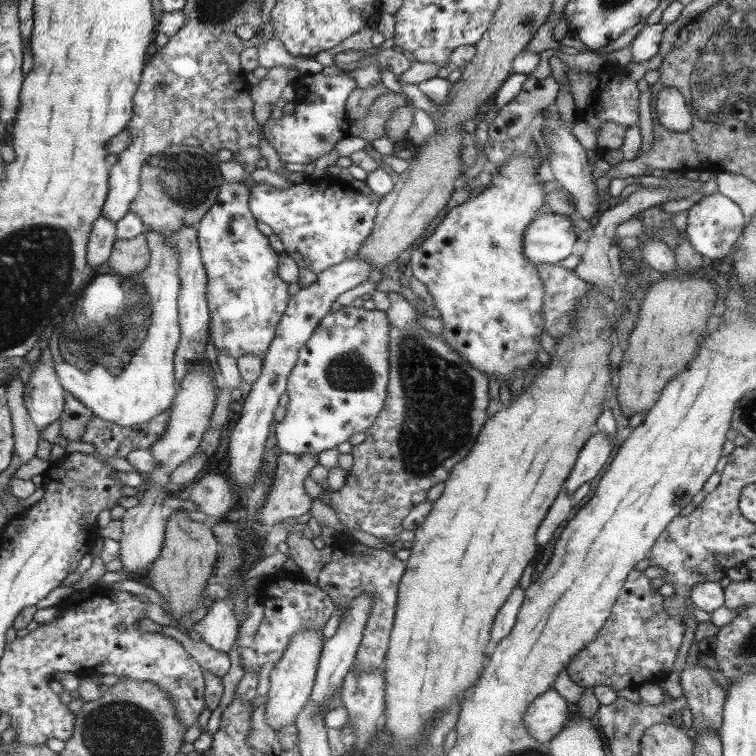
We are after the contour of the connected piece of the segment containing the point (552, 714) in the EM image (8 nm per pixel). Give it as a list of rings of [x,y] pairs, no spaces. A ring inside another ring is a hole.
[[[548,689],[528,705],[524,726],[540,744],[549,743],[566,725],[568,700],[559,691]]]

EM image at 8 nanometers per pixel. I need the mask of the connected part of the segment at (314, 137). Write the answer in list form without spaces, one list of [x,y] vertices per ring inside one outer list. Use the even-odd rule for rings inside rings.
[[[346,73],[339,76],[330,74],[330,104],[324,100],[314,104],[298,104],[294,114],[290,113],[290,116],[284,115],[278,119],[268,118],[264,122],[265,138],[276,149],[280,160],[292,164],[315,162],[329,154],[340,140],[349,136],[352,121],[346,114],[344,105],[348,96],[356,88],[354,78],[350,78]]]

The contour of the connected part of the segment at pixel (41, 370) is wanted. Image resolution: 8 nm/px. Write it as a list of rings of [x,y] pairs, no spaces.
[[[46,351],[44,358],[38,358],[32,366],[32,374],[26,390],[28,414],[40,432],[57,418],[61,418],[66,406],[65,388],[58,380],[52,356]]]

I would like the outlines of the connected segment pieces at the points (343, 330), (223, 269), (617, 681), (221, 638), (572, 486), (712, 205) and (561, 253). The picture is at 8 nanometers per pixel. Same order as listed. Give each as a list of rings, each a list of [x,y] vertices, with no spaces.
[[[348,305],[333,308],[316,326],[307,344],[299,350],[299,361],[288,380],[289,403],[283,421],[276,426],[276,440],[284,453],[315,454],[348,441],[352,434],[365,432],[379,418],[387,400],[391,376],[391,322],[381,310]]]
[[[224,179],[215,204],[196,226],[203,264],[207,268],[207,300],[211,311],[211,337],[214,346],[217,350],[226,350],[232,358],[252,354],[263,359],[291,300],[288,296],[288,284],[279,274],[278,254],[270,248],[268,238],[258,230],[258,222],[254,220],[255,216],[252,216],[250,209],[250,198],[250,188],[244,181],[231,183]]]
[[[633,570],[628,574],[606,625],[596,639],[568,663],[567,671],[572,681],[584,688],[604,685],[618,692],[624,688],[638,689],[644,683],[658,685],[669,675],[686,630],[680,626],[682,621],[667,616],[663,610],[666,597],[660,595],[658,588],[652,592],[652,585],[642,571]]]
[[[217,600],[208,614],[192,628],[210,648],[228,654],[236,640],[239,626],[230,602]]]
[[[593,432],[592,437],[587,440],[582,452],[579,453],[579,460],[576,461],[575,469],[571,470],[571,476],[567,479],[564,486],[566,493],[572,495],[586,482],[590,482],[602,471],[602,467],[608,458],[614,446],[615,436],[606,436],[602,432]]]
[[[720,193],[710,194],[710,196],[702,197],[688,210],[686,232],[690,244],[694,250],[704,256],[710,258],[712,262],[724,258],[732,246],[736,244],[736,240],[740,238],[742,230],[744,230],[744,213],[740,207],[727,196]]]
[[[548,211],[546,214],[539,214],[524,233],[524,254],[536,267],[538,264],[558,264],[572,254],[576,238],[578,236],[574,232],[574,224],[569,216]]]

